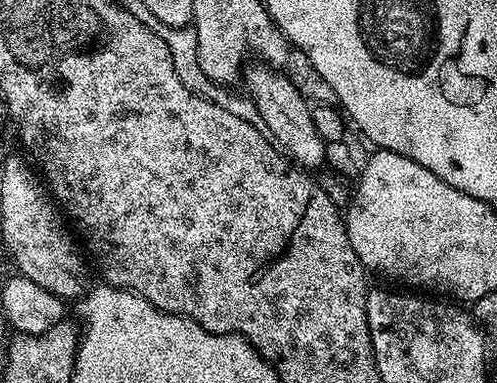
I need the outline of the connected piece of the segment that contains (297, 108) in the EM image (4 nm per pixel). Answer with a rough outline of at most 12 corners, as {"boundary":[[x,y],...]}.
{"boundary":[[255,60],[242,85],[262,129],[294,165],[322,167],[312,103]]}

